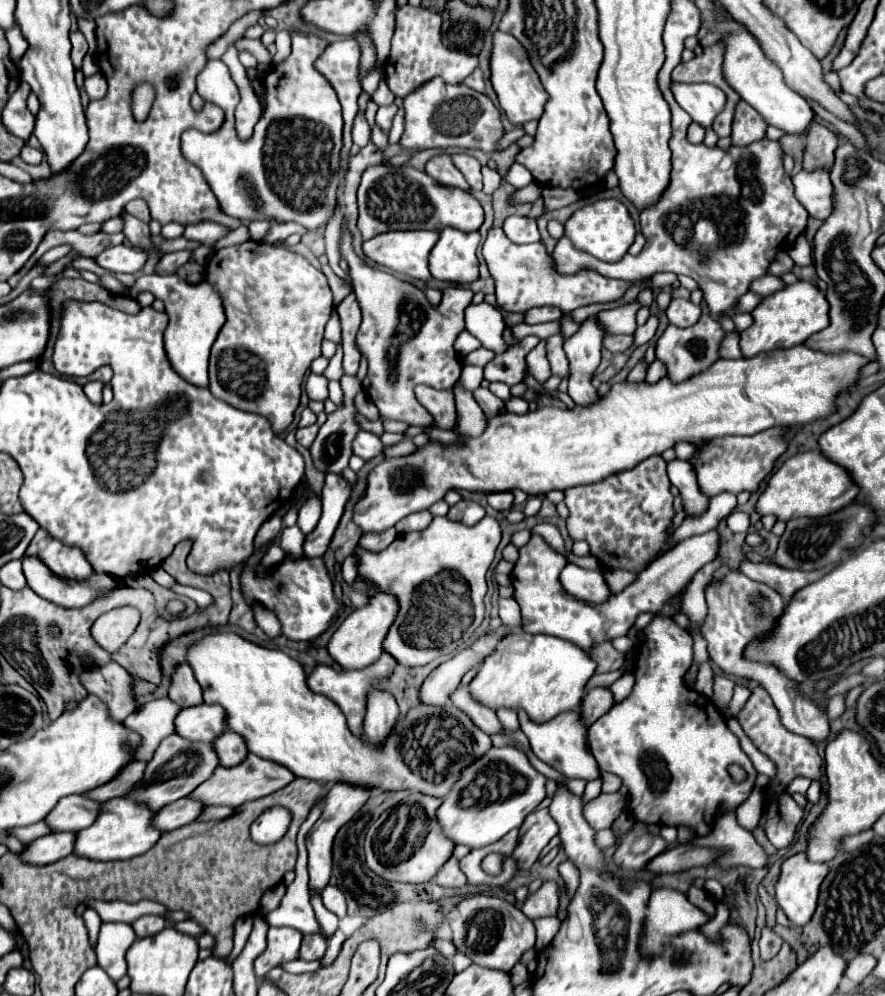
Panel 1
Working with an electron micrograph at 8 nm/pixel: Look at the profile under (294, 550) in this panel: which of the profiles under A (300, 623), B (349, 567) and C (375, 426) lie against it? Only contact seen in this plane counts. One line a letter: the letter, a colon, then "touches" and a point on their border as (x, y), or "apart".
A: touches (294, 556)
B: apart
C: apart

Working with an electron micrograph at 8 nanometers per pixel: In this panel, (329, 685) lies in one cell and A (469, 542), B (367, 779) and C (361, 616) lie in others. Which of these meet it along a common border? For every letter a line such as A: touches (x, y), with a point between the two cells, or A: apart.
A: touches (391, 657)
B: touches (336, 704)
C: touches (359, 668)

